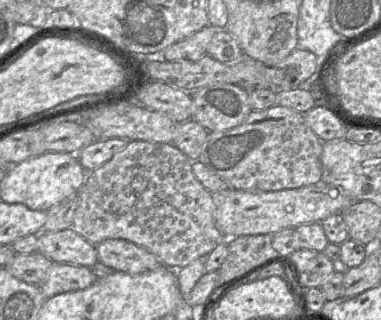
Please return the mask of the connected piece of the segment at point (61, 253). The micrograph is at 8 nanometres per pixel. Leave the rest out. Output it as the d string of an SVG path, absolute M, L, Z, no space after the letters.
M72 227L62 231L41 231L38 252L54 263L92 267L98 262L96 245L85 240Z

